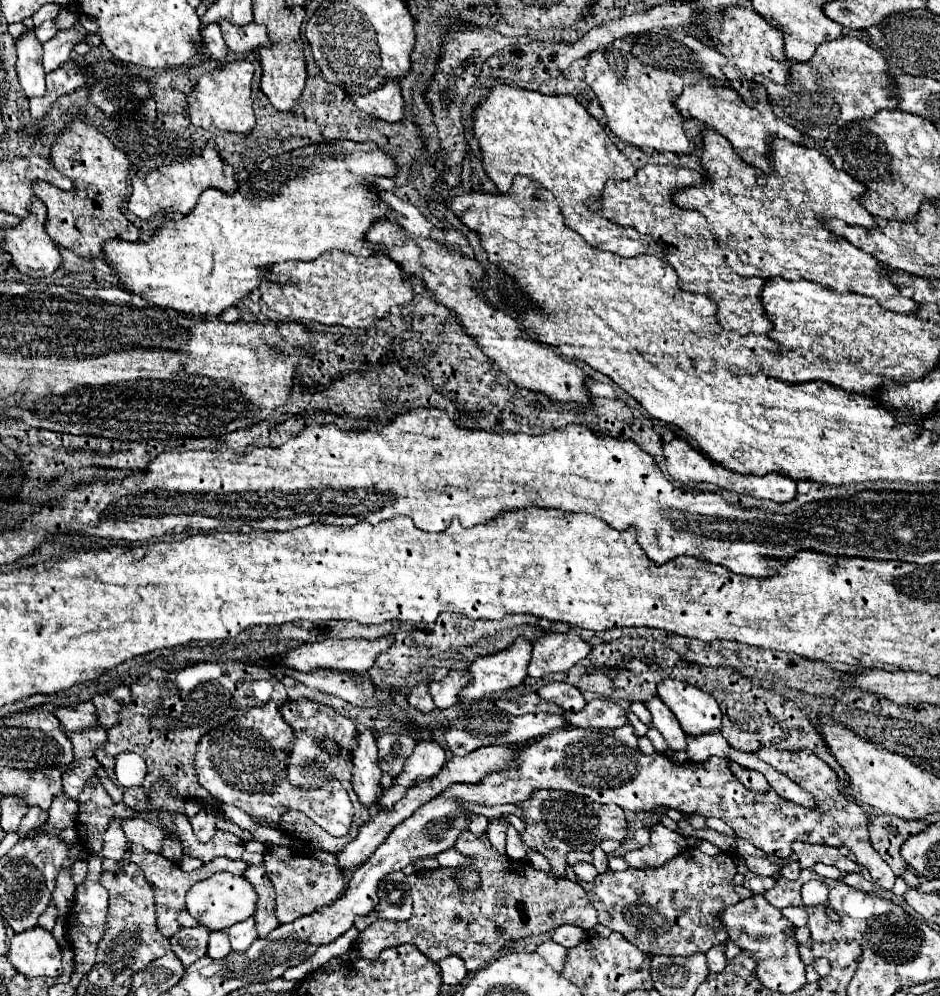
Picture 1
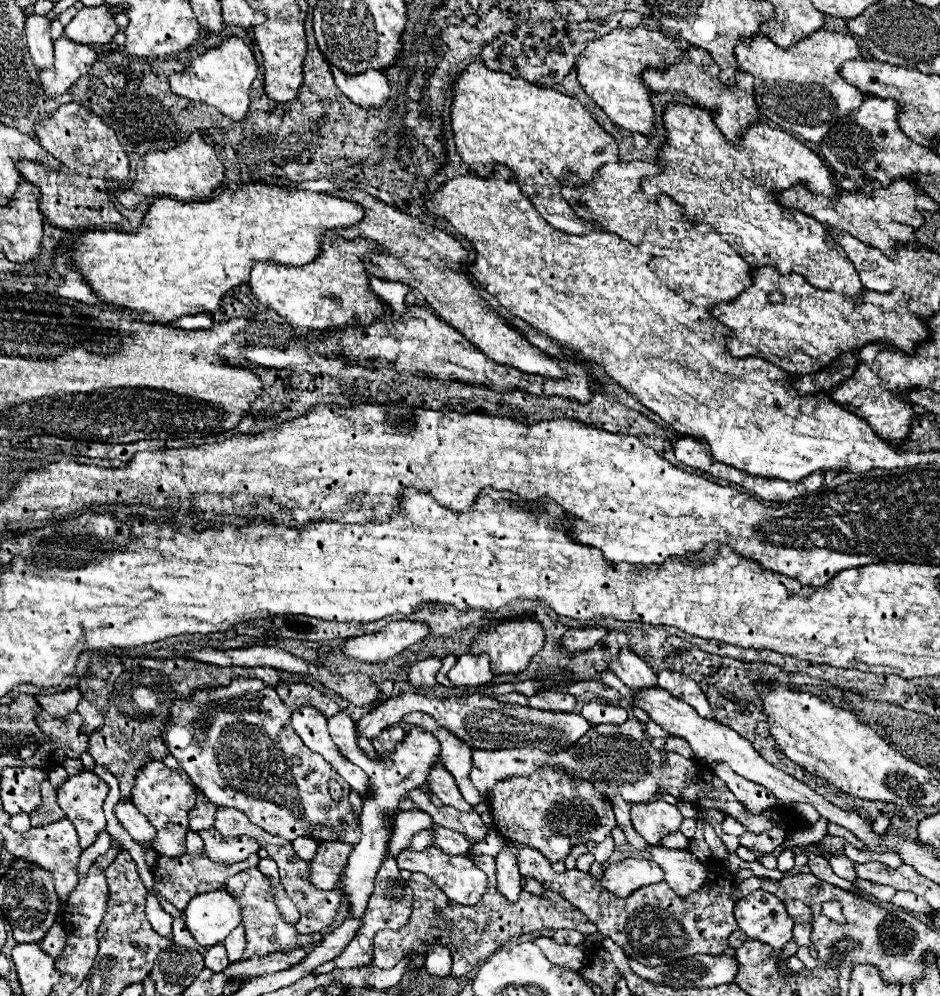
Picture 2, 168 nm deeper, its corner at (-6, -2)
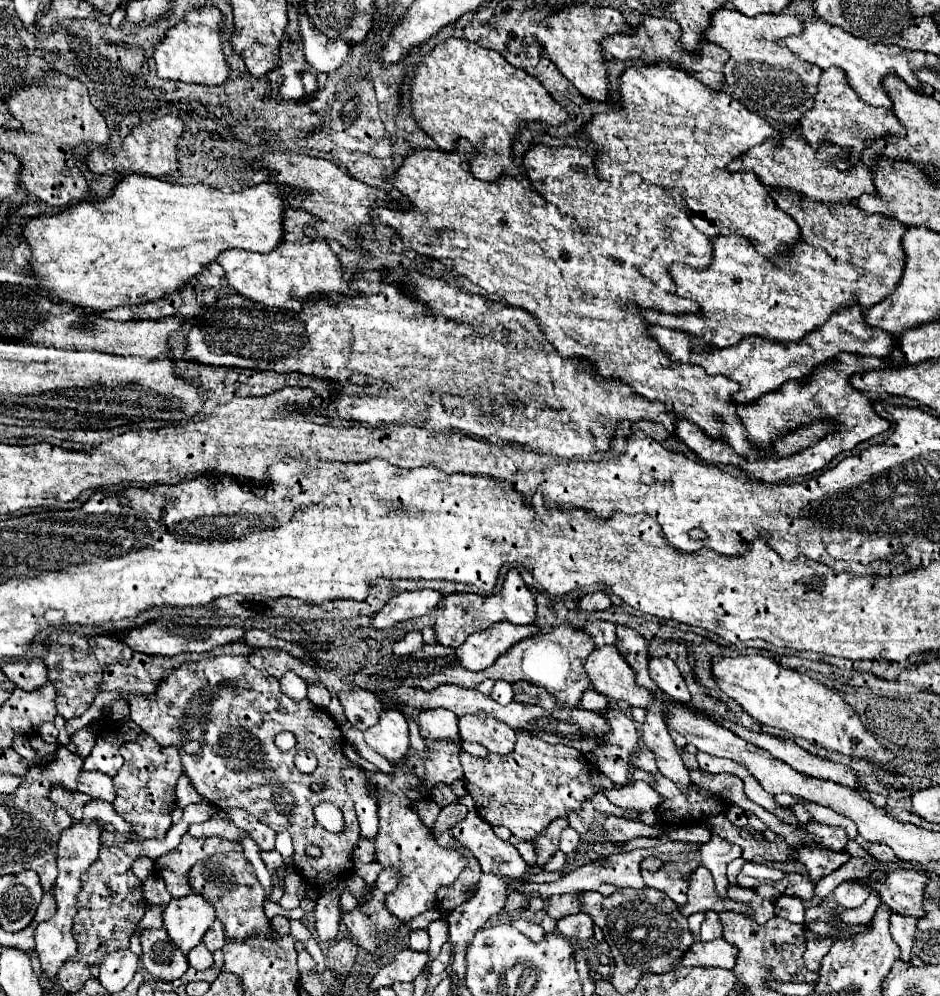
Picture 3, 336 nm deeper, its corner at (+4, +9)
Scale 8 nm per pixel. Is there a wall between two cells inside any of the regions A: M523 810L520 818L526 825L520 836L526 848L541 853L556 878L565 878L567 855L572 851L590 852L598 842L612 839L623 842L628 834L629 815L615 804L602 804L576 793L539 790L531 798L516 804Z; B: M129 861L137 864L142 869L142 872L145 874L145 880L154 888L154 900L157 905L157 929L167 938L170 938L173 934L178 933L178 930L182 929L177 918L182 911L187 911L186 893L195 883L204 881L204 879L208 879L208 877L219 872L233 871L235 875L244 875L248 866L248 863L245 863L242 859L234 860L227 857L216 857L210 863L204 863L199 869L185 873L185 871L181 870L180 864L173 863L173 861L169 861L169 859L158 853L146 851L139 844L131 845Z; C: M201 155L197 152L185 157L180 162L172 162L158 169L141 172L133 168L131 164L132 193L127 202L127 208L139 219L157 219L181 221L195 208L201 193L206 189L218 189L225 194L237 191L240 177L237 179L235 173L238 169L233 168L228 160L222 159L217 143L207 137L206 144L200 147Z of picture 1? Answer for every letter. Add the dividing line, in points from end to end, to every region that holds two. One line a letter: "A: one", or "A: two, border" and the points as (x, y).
A: one
B: one
C: one

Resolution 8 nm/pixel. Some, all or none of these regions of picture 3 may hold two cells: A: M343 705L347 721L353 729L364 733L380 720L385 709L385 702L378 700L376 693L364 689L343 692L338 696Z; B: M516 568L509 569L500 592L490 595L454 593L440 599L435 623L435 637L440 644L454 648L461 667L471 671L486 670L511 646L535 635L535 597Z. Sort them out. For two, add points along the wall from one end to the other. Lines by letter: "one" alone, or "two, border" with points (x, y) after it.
A: one
B: two, border (533, 624), (518, 625), (500, 621), (491, 627), (470, 634), (463, 643), (454, 649)

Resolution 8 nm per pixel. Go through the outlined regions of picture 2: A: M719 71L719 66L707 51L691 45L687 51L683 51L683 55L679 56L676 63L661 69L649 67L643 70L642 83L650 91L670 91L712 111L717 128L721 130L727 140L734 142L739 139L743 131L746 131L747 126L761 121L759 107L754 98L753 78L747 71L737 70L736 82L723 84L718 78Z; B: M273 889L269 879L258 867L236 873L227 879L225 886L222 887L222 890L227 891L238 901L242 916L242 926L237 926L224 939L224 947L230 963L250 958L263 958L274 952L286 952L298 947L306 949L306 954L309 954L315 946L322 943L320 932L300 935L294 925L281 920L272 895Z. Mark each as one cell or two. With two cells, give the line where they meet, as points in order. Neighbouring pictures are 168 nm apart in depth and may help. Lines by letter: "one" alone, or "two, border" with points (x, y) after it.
A: one
B: two, border (242, 925), (245, 941), (240, 956), (241, 959)

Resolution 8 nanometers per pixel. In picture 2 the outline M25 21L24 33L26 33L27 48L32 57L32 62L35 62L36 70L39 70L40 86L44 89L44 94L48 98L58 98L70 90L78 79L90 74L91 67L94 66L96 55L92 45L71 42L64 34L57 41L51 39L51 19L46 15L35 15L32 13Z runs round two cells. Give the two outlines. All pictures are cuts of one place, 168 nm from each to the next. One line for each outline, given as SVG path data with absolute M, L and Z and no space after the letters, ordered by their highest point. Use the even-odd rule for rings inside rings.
M32 13L25 21L27 48L35 62L36 70L41 72L51 68L54 61L54 42L51 39L51 19L46 15Z
M64 34L54 42L54 61L51 68L42 70L40 86L48 98L58 98L70 90L78 79L90 74L96 55L92 45L71 42Z

